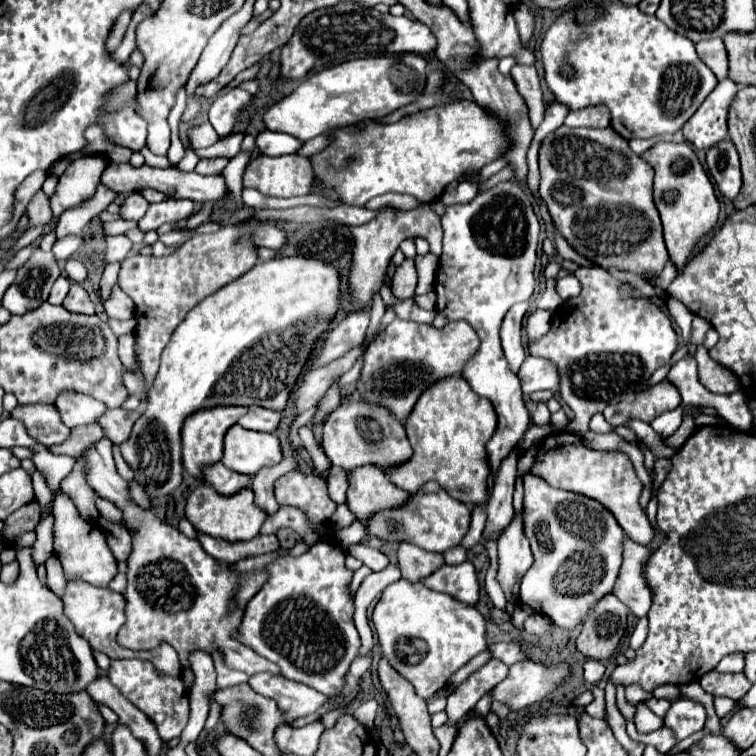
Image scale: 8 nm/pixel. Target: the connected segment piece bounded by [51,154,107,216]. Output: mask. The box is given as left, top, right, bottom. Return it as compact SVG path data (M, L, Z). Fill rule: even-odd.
M101 154L84 156L69 164L51 196L53 216L61 216L65 210L93 198L99 186L99 178L107 166L103 158L105 157Z

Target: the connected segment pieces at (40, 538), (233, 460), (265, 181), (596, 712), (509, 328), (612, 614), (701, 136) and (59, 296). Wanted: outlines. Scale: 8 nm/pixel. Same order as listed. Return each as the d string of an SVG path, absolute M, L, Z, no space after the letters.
M47 514L45 518L43 518L43 522L35 528L35 532L37 532L37 540L35 540L35 544L33 544L33 564L38 568L39 564L43 564L53 552L51 552L51 548L53 548L53 544L51 544L51 522L53 522L53 516L51 514Z
M237 424L225 434L221 462L233 472L257 474L263 466L273 466L281 458L281 446L275 434L245 430Z
M287 154L279 158L255 156L243 174L243 186L255 188L271 198L305 196L311 192L313 170L309 158Z
M593 686L593 696L595 700L585 708L589 716L604 719L605 718L605 692L599 688L599 686Z
M527 302L515 304L507 312L503 326L501 326L501 346L503 346L505 358L509 362L509 370L515 374L519 372L519 366L525 360L525 350L521 344L521 322L523 322L523 316L527 312L527 306L529 306Z
M615 594L603 596L583 622L577 650L587 658L607 660L625 634L627 612L629 608Z
M721 80L711 96L707 96L707 100L699 106L699 112L687 120L683 126L683 136L693 148L707 150L719 140L727 138L727 108L737 90L739 86L733 80Z
M59 276L57 282L55 282L53 288L51 288L51 294L49 294L49 300L47 300L47 302L51 302L51 304L61 304L63 298L67 296L67 292L69 292L69 280L67 280L65 276Z

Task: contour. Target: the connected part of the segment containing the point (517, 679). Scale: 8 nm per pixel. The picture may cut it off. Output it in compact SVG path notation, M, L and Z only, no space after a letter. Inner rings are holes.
M525 658L513 664L509 668L507 678L499 682L489 694L493 700L517 712L535 702L545 700L549 692L555 692L569 678L571 678L571 666L567 662L545 666Z

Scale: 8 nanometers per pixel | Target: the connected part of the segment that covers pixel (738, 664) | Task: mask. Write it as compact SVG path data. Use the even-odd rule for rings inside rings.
M741 652L729 654L721 660L721 664L715 670L717 672L743 672L745 670L745 656Z

